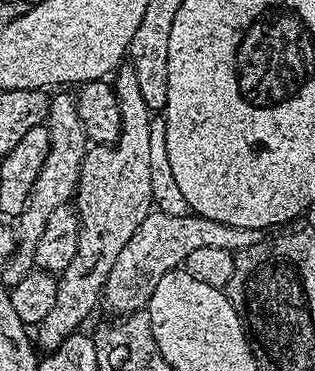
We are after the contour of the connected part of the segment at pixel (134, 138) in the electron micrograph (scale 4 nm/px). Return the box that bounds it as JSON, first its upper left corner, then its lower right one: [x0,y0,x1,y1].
[34,66,154,353]

